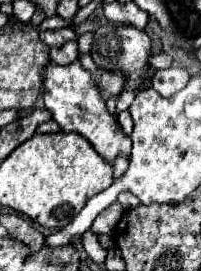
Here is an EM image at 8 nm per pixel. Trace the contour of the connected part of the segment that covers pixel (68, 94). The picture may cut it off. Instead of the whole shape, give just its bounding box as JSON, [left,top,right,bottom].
[43,60,129,162]

